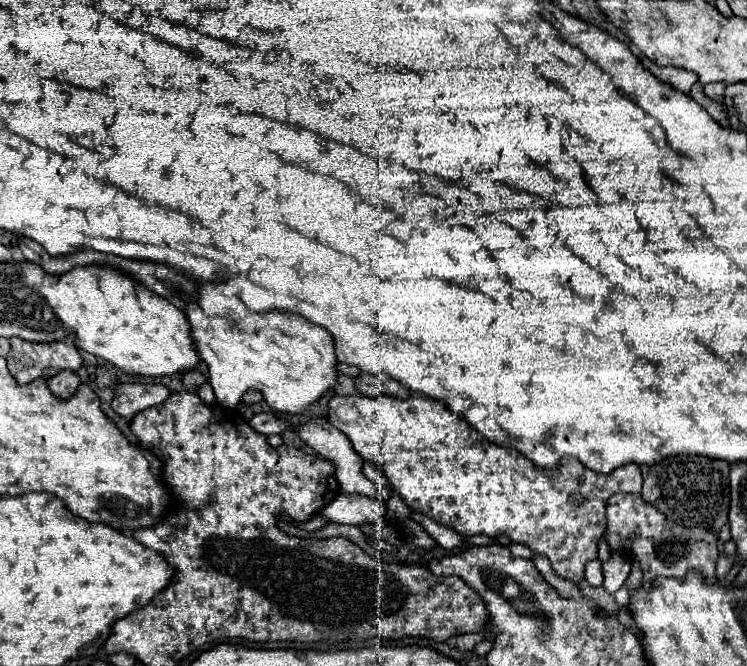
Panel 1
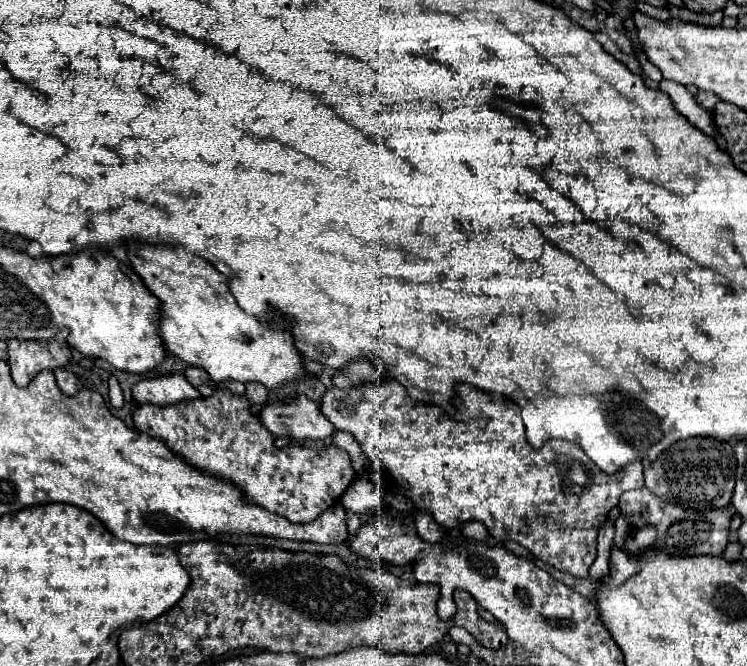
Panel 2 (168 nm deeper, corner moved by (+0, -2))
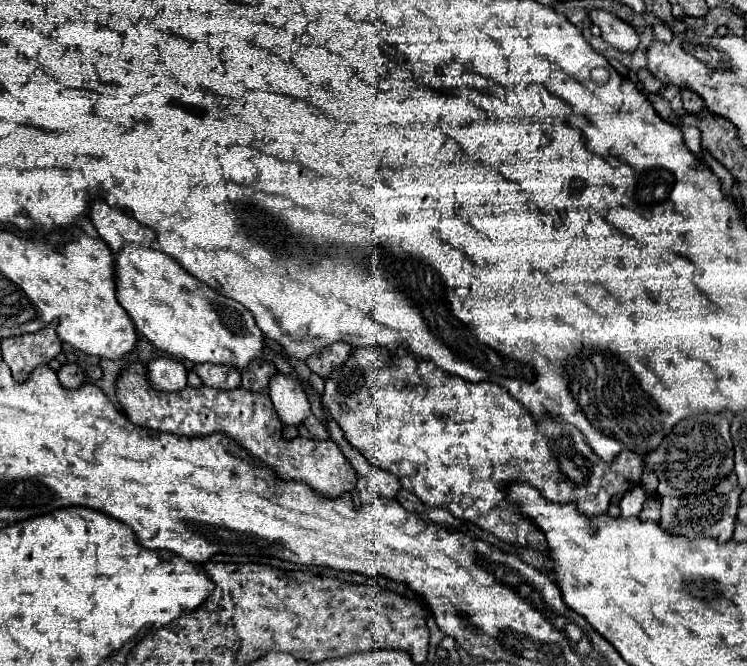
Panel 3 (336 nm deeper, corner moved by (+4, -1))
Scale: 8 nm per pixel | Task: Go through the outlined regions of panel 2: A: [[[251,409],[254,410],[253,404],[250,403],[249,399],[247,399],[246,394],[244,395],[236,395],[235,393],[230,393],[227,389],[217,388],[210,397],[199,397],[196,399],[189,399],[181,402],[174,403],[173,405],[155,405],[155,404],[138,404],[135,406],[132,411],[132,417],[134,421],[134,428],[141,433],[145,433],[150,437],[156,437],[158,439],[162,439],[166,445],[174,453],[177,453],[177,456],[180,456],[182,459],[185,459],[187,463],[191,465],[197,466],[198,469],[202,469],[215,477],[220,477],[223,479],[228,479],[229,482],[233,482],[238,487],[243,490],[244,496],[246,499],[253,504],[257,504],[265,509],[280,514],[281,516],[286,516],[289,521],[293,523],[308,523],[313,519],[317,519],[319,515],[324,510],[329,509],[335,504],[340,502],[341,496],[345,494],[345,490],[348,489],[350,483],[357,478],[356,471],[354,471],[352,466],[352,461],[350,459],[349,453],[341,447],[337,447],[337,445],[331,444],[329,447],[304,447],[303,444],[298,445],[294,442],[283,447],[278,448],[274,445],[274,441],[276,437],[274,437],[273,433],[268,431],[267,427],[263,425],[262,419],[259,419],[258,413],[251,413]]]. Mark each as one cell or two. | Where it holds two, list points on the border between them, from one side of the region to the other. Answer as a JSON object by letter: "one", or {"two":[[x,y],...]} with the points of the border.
{"A":"one"}

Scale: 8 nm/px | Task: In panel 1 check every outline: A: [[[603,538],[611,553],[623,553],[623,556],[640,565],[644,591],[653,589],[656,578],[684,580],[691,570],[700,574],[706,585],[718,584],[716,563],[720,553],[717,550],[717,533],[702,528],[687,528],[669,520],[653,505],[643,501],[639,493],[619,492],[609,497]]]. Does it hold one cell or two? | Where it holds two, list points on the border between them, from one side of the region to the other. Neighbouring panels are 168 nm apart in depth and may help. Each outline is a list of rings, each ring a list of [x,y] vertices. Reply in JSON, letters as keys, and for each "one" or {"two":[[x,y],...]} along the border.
{"A":"one"}

